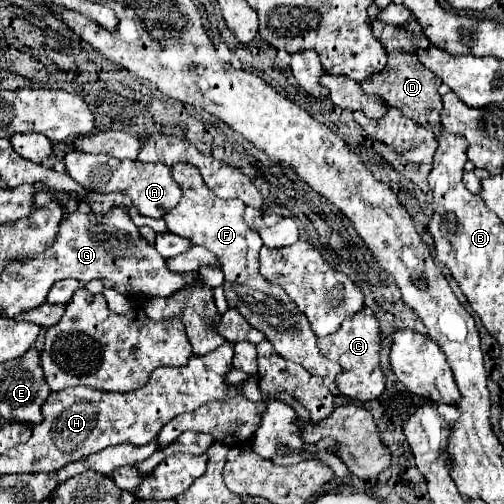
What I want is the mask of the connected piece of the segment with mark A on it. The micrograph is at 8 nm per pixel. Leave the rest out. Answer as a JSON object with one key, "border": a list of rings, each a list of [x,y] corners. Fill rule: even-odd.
{"border":[[[69,151],[65,155],[65,169],[73,181],[77,181],[87,191],[97,193],[111,193],[111,191],[125,191],[133,197],[133,203],[145,217],[161,219],[167,211],[171,211],[181,199],[181,187],[171,177],[171,167],[163,163],[141,163],[141,161],[119,161],[109,155],[89,155],[83,151]]]}

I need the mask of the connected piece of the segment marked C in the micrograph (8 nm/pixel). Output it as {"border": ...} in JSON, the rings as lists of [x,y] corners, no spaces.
{"border":[[[371,309],[359,311],[353,319],[347,319],[335,333],[323,337],[317,341],[319,349],[331,359],[341,363],[345,369],[341,377],[337,377],[337,387],[339,393],[357,401],[373,401],[385,391],[387,377],[381,371],[379,365],[379,353],[381,353],[381,331],[379,331],[379,321],[373,315]]]}

